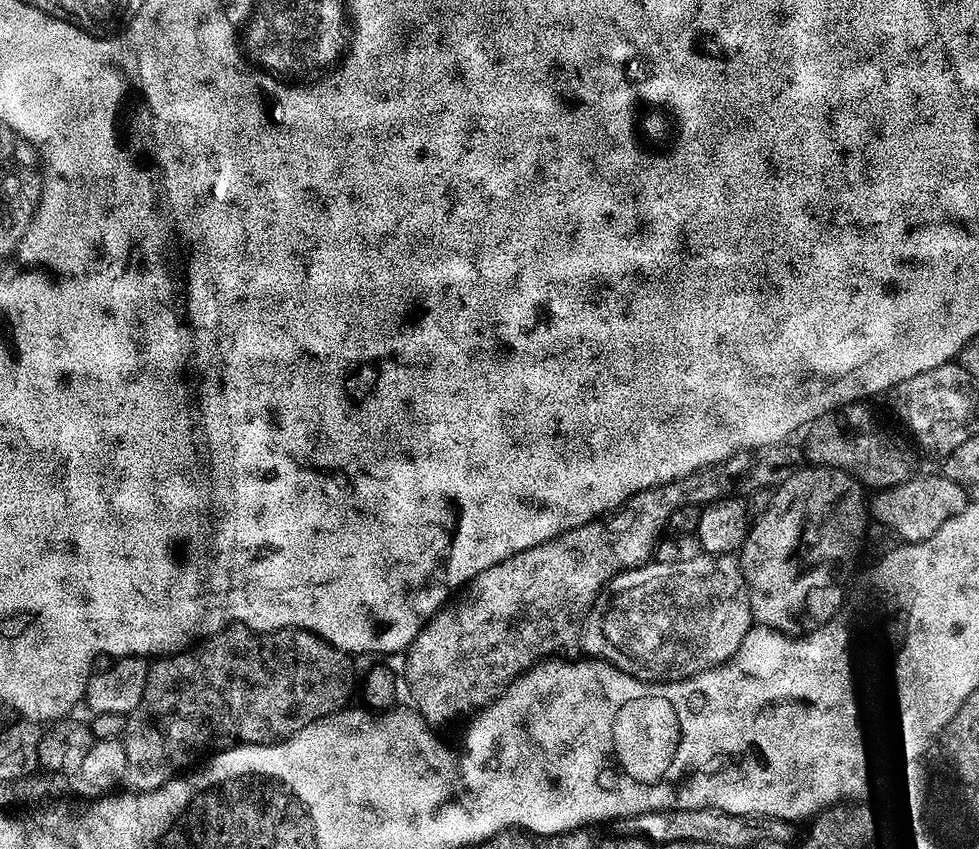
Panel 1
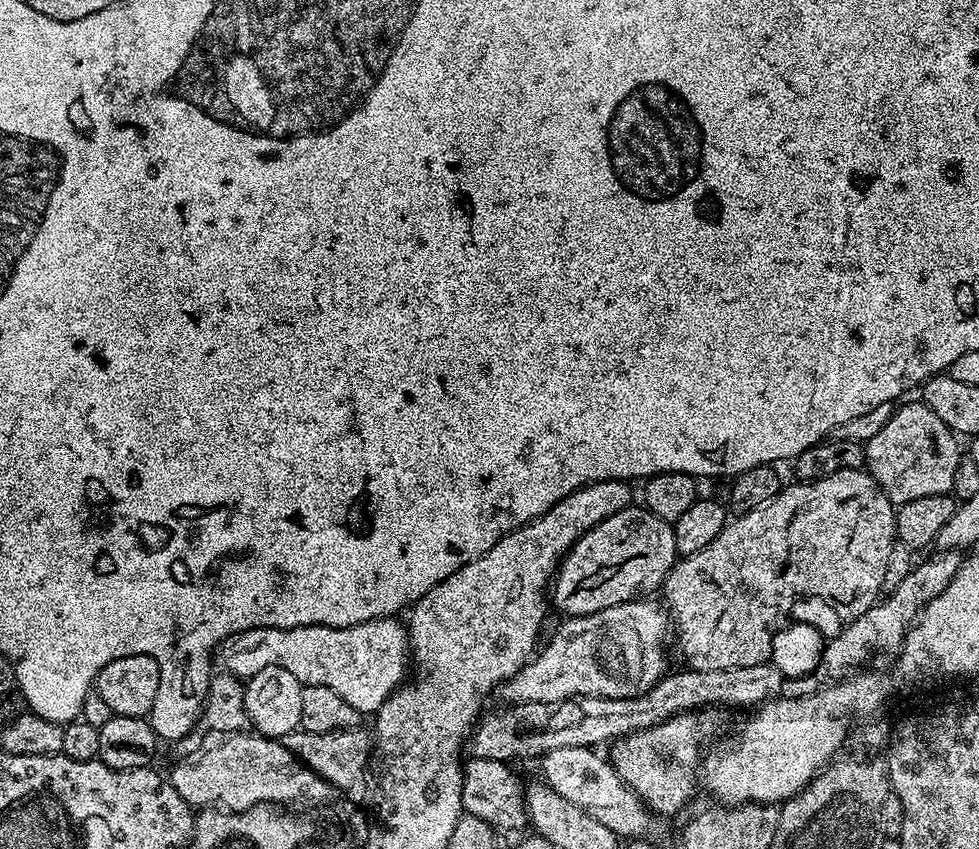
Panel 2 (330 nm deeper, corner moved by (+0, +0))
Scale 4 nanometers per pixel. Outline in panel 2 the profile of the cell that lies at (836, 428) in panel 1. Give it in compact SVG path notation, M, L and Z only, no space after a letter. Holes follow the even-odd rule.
M923 402L916 404L901 403L893 411L892 417L864 445L864 462L868 475L876 480L876 484L886 494L886 498L894 506L914 502L914 498L926 498L932 494L949 495L956 486L956 471L962 459L960 448L956 445L957 437L944 425L942 418L934 414Z

